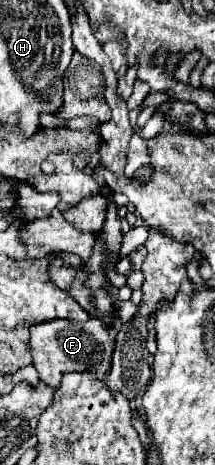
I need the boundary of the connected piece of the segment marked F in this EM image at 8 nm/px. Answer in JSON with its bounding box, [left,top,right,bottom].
[29,317,113,387]

